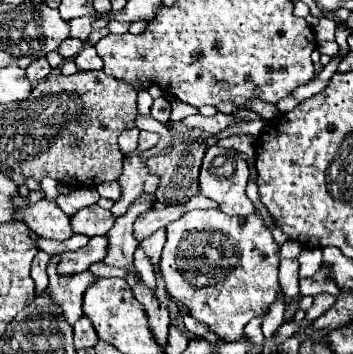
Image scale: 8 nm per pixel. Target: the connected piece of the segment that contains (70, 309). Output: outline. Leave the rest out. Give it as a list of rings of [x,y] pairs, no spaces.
[[[52,256],[48,262],[50,296],[64,310],[66,322],[74,324],[78,318],[82,318],[82,294],[86,292],[86,286],[90,286],[90,282],[96,282],[98,278],[92,272],[62,276],[58,274],[56,266],[58,266],[58,256]]]

